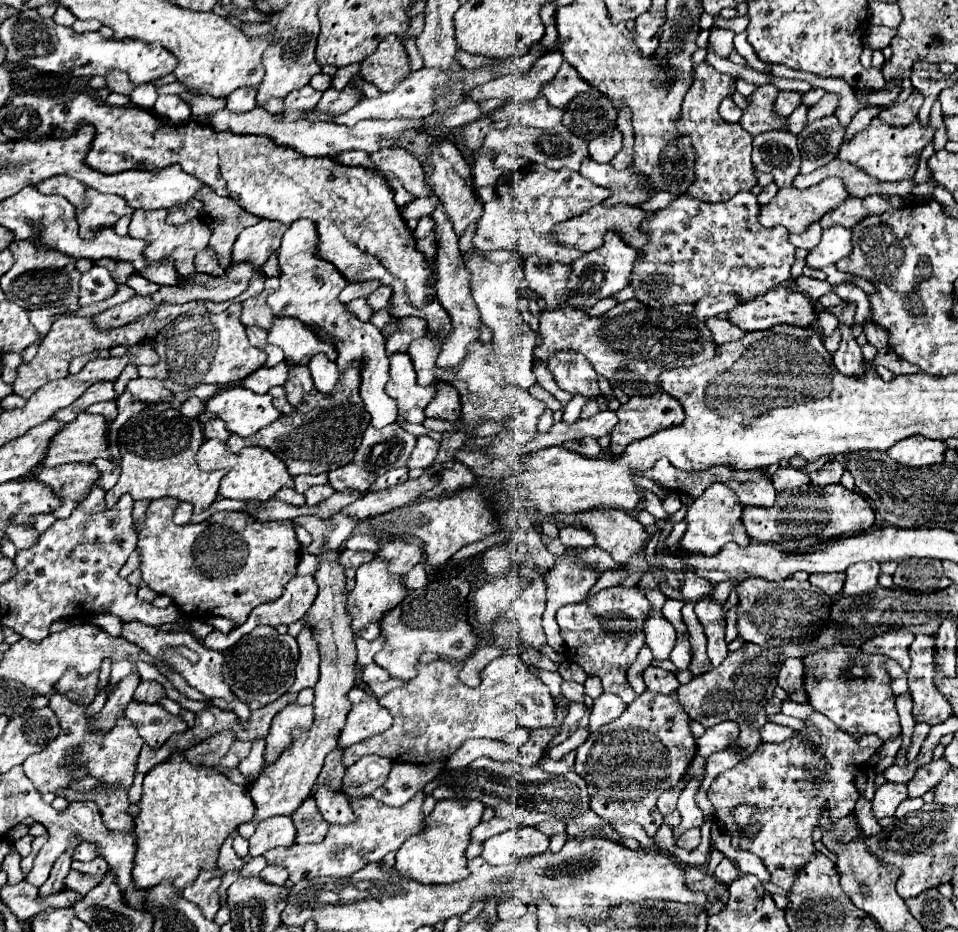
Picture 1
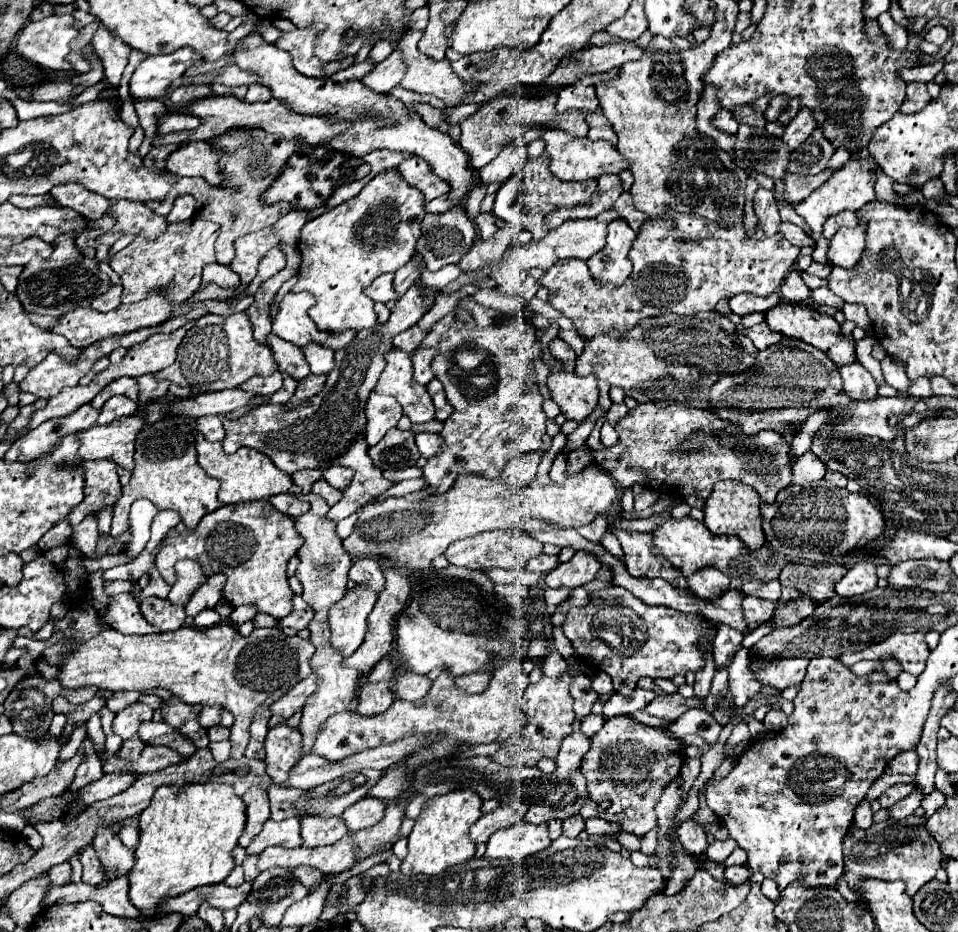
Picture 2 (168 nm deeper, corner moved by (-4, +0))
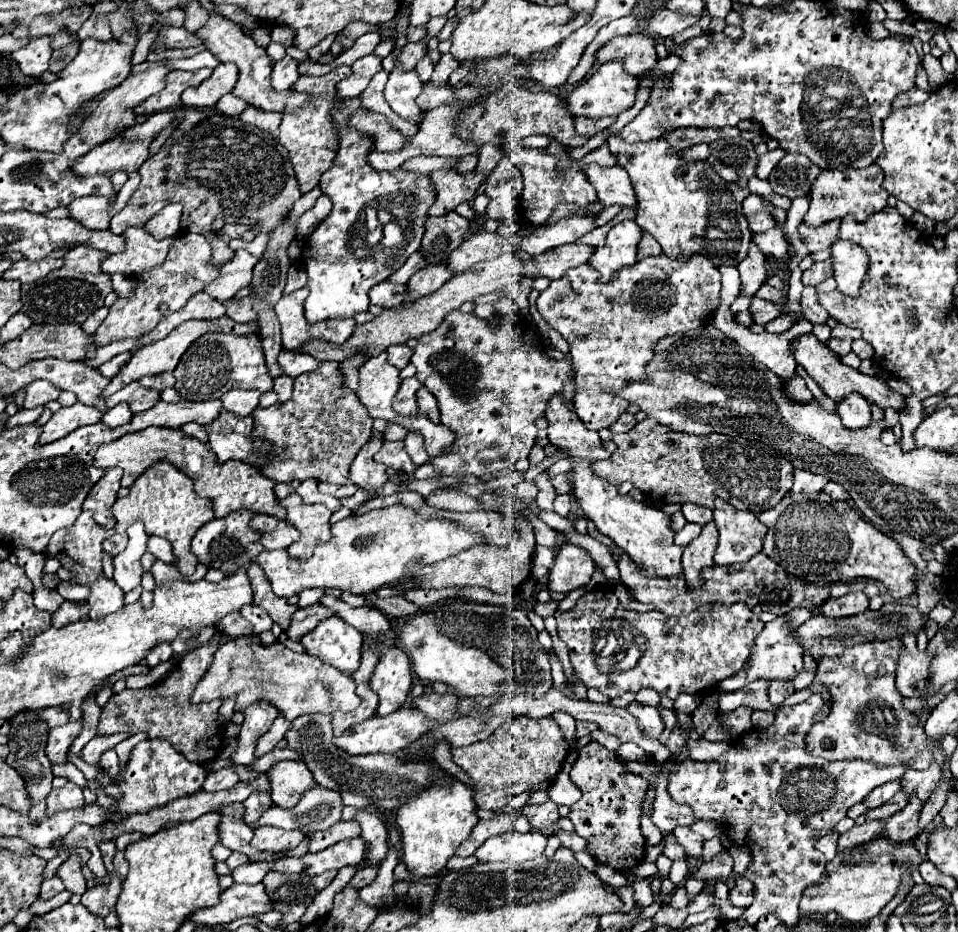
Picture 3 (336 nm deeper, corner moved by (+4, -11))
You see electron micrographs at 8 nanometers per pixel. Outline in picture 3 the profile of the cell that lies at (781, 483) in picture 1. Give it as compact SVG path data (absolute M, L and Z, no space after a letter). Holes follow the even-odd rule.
M796 469L792 493L820 493L826 483L828 483L828 479L824 475L816 475L816 473L810 473L810 471Z

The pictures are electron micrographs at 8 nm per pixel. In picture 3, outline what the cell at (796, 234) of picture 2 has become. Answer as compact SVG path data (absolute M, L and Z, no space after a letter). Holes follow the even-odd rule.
M780 227L768 229L764 233L756 233L754 235L754 243L760 247L760 251L766 257L784 259L784 255L788 255L788 241L784 239L784 233L782 233Z

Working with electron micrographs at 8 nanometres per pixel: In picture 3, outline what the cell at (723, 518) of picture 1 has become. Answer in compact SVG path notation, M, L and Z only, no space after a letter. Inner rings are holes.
M716 499L714 523L718 529L716 565L744 563L762 551L762 537L768 529L752 511L738 511L728 501Z

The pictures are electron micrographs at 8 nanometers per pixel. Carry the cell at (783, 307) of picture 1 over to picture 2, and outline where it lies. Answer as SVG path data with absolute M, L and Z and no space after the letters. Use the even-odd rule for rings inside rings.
M778 304L776 308L772 308L772 312L766 314L766 322L768 322L768 326L772 330L780 332L782 336L802 340L802 342L822 350L838 368L856 362L856 352L854 352L856 350L856 342L842 334L840 324L832 316L822 316L816 310L806 308L806 306L798 306L798 304Z

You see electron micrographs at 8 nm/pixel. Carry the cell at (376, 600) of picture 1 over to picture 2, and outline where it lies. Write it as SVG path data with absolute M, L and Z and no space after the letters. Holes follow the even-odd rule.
M364 586L346 592L346 596L330 608L330 642L342 656L352 656L364 642L366 620L376 602L376 594Z

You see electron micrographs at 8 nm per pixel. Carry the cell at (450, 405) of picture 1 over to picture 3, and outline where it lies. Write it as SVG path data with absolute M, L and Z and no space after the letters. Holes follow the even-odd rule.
M420 387L420 391L416 393L418 397L418 411L422 415L426 415L432 423L440 423L440 415L438 415L438 405L436 405L436 399L432 397L432 393L426 389L426 387Z

